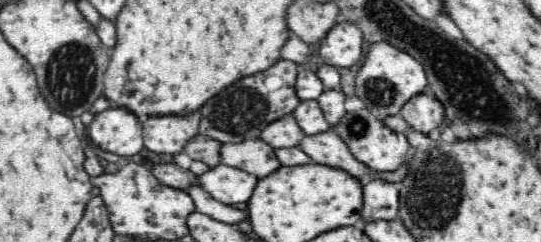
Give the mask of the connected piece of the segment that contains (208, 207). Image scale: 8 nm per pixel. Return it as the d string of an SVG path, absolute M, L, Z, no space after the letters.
M199 183L190 184L185 191L194 199L197 212L205 213L213 216L215 219L233 224L247 220L243 217L241 211L218 202L208 191L201 188Z

